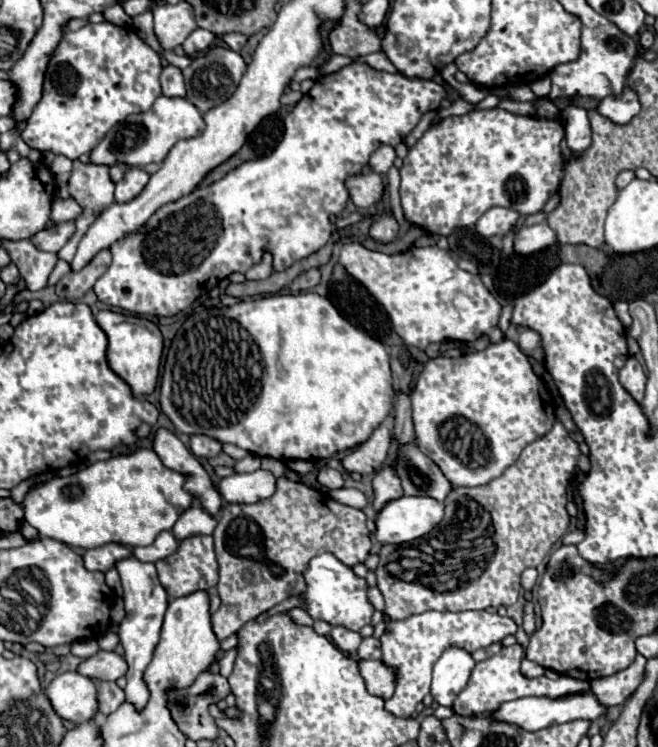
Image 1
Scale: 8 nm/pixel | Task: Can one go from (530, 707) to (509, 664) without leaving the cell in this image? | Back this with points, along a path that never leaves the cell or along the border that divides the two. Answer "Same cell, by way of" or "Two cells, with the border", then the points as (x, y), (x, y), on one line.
Two cells, with the border (488, 716), (491, 714), (491, 711), (495, 710), (495, 707), (500, 707), (506, 702), (519, 700), (520, 698), (546, 697), (556, 699), (590, 692)

